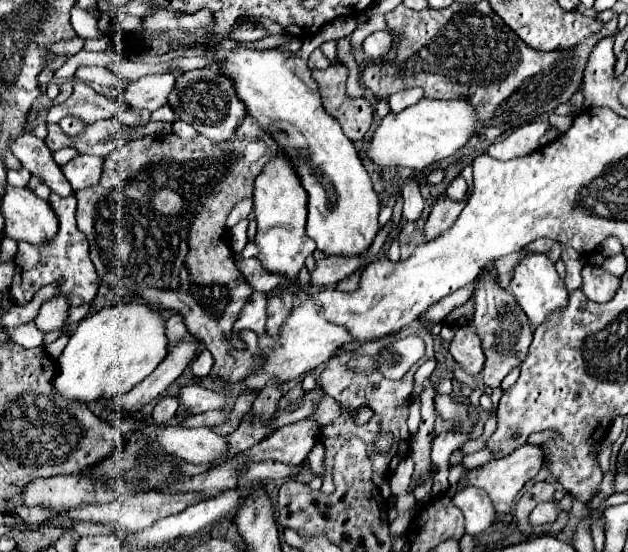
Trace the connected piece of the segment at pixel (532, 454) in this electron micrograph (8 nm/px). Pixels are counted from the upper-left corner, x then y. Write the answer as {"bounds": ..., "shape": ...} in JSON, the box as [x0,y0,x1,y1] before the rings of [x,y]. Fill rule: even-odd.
{"bounds":[447,444,545,514],"shape":[[[523,444],[521,448],[517,448],[517,452],[511,452],[509,456],[503,456],[499,460],[491,460],[491,462],[483,464],[479,470],[471,470],[465,480],[461,480],[455,488],[451,488],[447,492],[447,498],[451,498],[459,488],[465,488],[469,484],[469,486],[477,486],[477,488],[485,490],[499,514],[511,512],[519,490],[523,488],[523,484],[529,478],[533,478],[539,472],[539,468],[543,466],[543,462],[545,462],[545,456],[541,456],[541,446],[539,444]]]}

